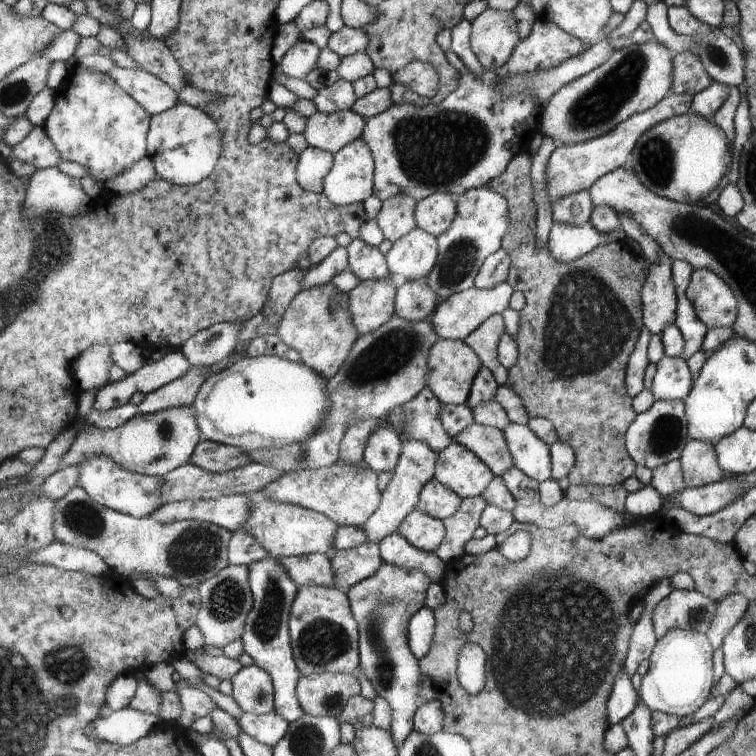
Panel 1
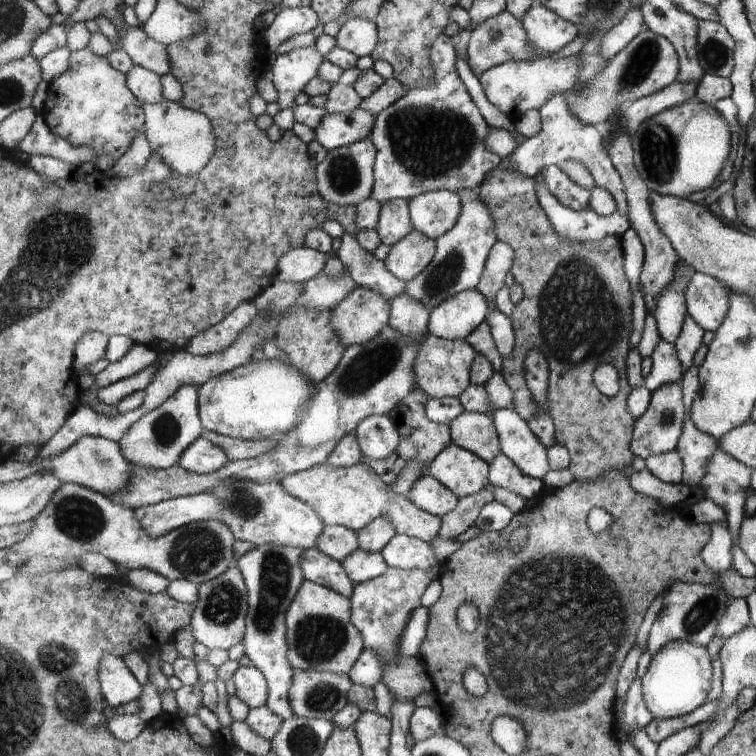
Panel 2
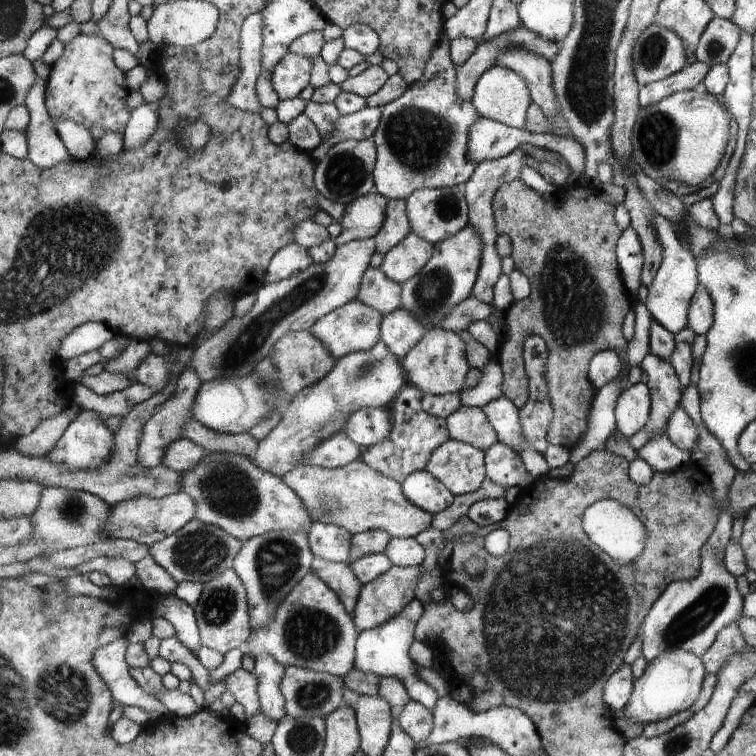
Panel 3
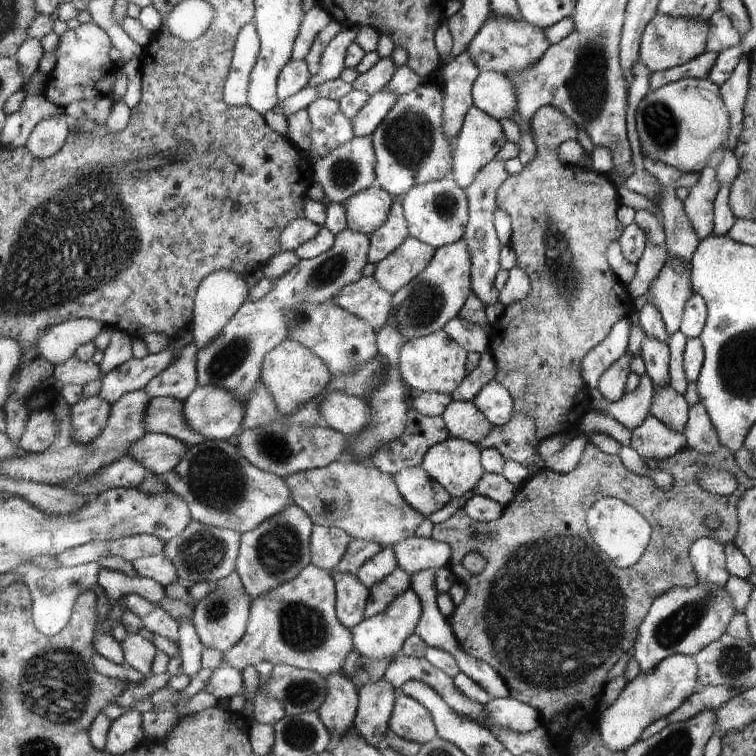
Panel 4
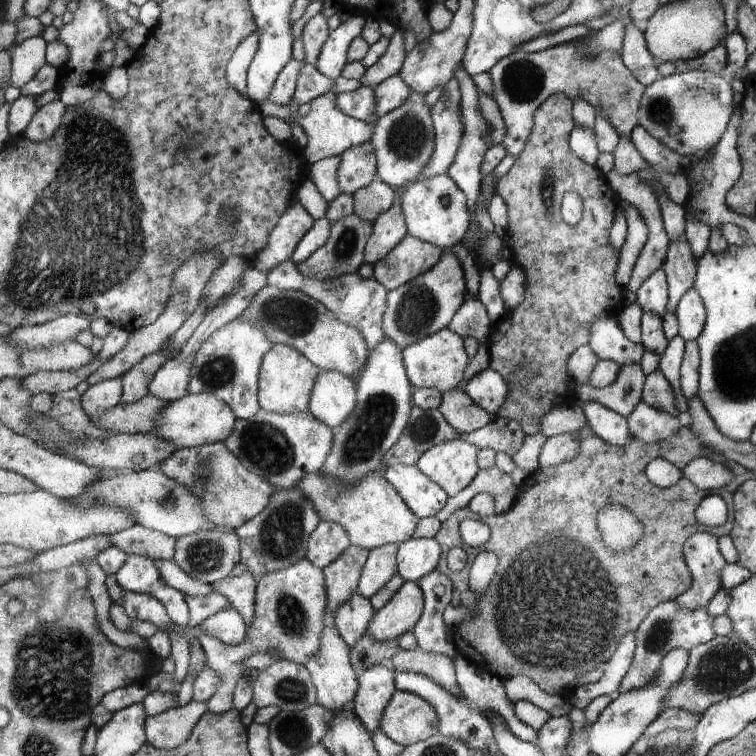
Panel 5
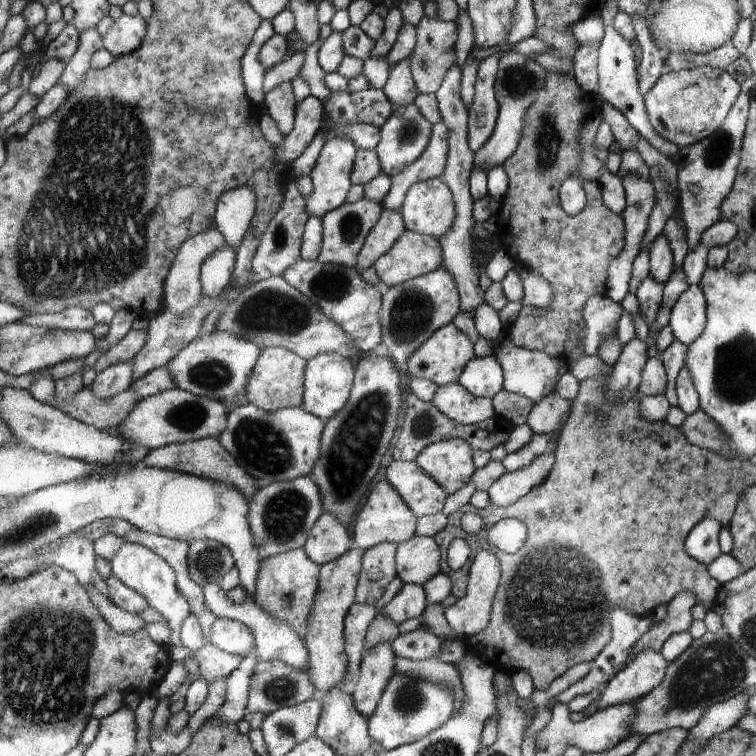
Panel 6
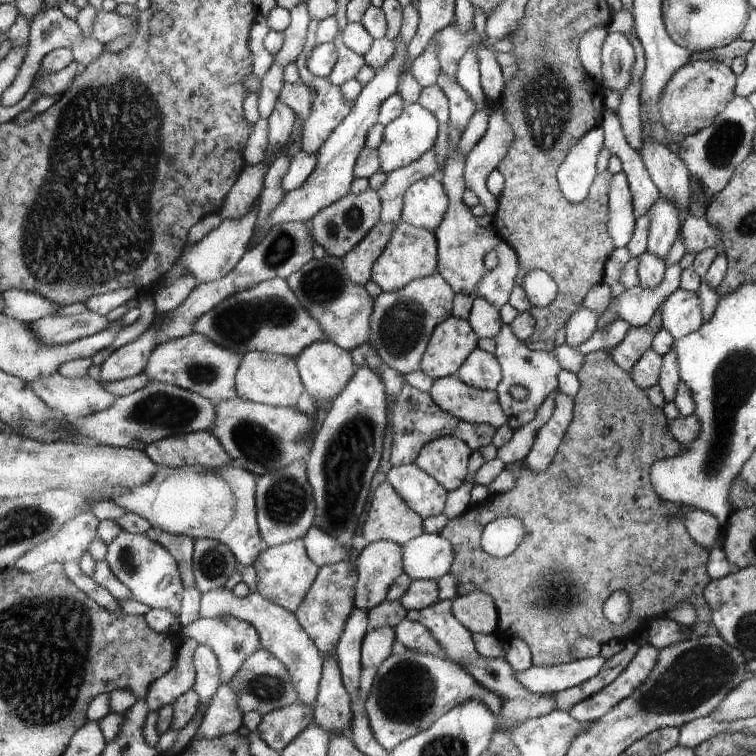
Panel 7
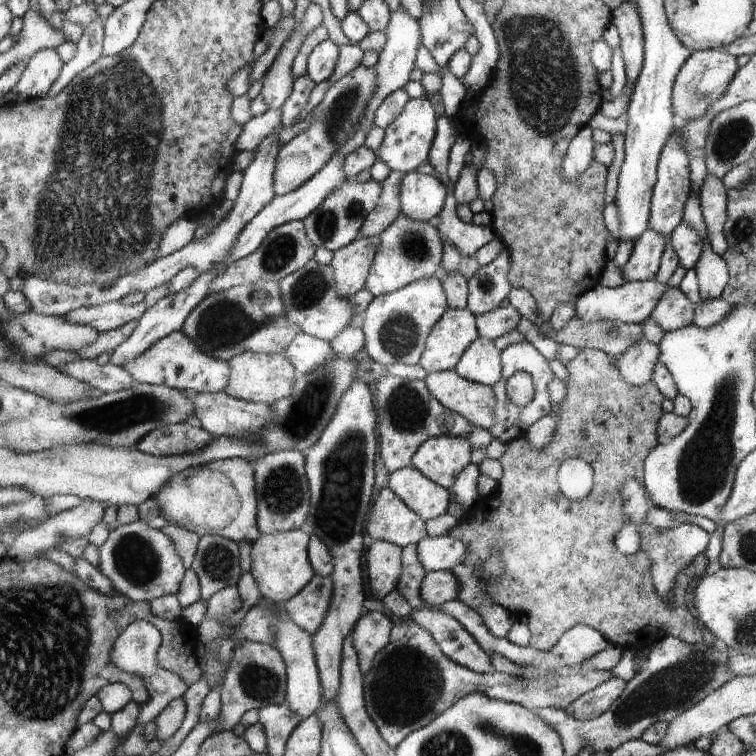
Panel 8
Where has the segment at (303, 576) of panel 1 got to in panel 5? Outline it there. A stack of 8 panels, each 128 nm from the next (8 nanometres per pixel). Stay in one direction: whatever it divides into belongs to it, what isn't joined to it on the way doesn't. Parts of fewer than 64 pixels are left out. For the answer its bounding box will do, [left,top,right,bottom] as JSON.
[335,592,375,648]

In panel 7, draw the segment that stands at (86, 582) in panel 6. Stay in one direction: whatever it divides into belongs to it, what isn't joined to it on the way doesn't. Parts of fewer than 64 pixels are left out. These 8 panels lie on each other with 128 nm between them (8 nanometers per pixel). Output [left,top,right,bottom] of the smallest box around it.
[15,512,99,572]

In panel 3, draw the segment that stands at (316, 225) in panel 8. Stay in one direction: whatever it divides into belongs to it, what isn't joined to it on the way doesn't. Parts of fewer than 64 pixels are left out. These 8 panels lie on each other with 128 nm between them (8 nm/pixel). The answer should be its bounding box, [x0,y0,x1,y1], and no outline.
[184,238,376,383]

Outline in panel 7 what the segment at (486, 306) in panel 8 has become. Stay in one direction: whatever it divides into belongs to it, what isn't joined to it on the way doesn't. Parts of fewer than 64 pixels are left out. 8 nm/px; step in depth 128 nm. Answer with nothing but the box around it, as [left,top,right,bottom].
[475,241,519,310]

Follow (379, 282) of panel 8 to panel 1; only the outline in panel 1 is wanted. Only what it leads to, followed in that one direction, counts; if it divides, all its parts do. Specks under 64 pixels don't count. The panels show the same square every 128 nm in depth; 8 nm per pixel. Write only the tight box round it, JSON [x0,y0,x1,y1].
[386,228,438,281]

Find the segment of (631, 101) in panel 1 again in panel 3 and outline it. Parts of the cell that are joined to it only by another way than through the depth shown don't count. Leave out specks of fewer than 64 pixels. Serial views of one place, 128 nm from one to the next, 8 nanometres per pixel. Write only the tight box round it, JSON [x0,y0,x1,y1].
[634,23,688,86]

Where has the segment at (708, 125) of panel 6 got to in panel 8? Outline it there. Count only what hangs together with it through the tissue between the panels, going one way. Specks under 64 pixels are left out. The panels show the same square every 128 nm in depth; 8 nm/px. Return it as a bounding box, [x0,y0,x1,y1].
[674,49,737,121]

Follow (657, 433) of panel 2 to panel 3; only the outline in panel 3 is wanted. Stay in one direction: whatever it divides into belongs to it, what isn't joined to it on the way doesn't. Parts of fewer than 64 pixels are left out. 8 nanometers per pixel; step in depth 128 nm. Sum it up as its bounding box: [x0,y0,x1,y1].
[628,354,681,452]

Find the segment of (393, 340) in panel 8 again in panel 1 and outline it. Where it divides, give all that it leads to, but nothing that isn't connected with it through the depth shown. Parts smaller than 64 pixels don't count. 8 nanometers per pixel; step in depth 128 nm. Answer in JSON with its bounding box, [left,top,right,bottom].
[427,187,511,301]

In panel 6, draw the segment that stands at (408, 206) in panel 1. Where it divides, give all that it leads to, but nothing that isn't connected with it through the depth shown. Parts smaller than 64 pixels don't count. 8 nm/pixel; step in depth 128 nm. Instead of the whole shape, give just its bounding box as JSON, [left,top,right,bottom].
[357,209,406,272]

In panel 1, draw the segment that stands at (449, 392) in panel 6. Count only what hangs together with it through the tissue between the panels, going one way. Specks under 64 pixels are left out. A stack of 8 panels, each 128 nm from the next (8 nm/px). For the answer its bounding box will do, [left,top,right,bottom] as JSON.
[454,423,515,477]

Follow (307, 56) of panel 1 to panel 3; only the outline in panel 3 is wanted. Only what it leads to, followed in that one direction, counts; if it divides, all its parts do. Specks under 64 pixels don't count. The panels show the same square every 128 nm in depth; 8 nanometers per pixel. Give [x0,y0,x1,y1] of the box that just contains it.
[272,54,314,101]

